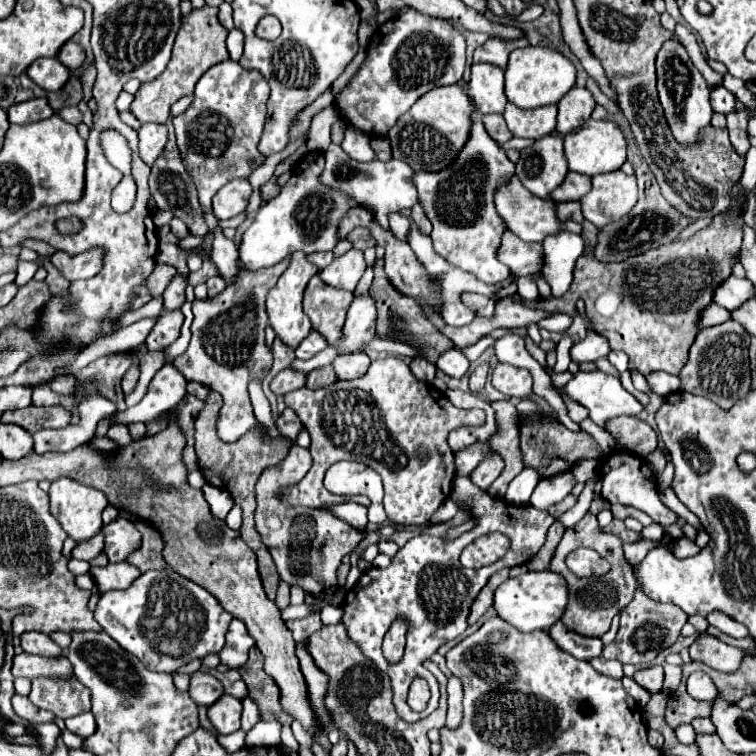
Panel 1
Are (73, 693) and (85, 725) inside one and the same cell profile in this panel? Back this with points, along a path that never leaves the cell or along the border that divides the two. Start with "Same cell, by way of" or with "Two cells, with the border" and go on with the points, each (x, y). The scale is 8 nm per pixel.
Two cells, with the border (65, 721), (66, 718), (79, 716), (84, 712), (91, 711)

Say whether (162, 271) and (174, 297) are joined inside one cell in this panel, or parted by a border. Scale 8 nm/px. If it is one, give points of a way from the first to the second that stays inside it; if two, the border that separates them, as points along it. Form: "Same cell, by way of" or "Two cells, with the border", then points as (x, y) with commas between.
Two cells, with the border (163, 297), (163, 293), (166, 291), (166, 288), (172, 283), (172, 280), (176, 277), (177, 273)

